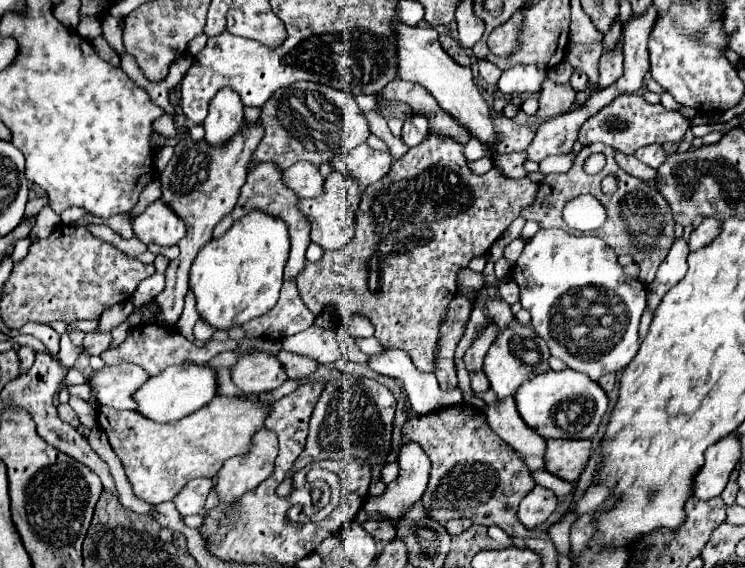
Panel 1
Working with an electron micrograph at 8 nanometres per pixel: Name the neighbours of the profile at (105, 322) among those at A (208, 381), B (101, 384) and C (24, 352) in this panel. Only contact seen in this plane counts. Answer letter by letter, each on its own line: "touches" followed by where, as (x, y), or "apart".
A: apart
B: apart
C: apart

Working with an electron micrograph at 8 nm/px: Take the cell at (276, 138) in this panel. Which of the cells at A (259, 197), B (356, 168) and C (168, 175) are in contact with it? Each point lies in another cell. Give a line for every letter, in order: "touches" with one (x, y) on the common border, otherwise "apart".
A: touches (267, 162)
B: touches (348, 150)
C: touches (257, 145)

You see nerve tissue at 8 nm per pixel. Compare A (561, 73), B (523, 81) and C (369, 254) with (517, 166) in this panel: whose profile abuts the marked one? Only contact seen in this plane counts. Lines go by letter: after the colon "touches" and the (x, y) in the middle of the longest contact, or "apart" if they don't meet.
A: apart
B: apart
C: touches (507, 175)

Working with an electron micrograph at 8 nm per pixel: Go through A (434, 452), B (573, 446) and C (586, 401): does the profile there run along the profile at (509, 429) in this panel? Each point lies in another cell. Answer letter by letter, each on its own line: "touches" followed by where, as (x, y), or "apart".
A: touches (498, 435)
B: touches (544, 448)
C: touches (526, 423)

